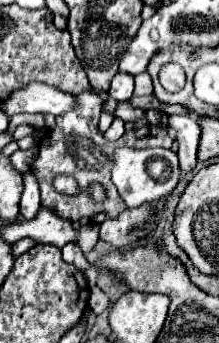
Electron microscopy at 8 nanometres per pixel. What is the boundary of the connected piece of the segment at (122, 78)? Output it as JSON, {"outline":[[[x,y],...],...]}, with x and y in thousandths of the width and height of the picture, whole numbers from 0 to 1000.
{"outline":[[[539,210],[511,227],[511,251],[493,262],[493,280],[521,286],[521,292],[539,292],[539,297],[557,297],[557,292],[594,292],[603,268],[612,268],[612,227],[584,222],[584,216]]]}

